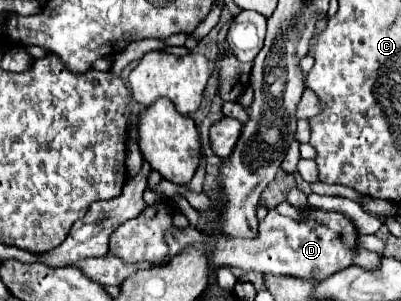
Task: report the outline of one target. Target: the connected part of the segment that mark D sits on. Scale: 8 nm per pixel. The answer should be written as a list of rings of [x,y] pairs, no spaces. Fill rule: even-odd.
[[[270,209],[268,215],[260,221],[258,235],[252,239],[208,239],[204,237],[198,229],[194,227],[184,227],[176,229],[172,227],[172,233],[168,233],[168,253],[165,259],[171,259],[178,251],[184,247],[198,243],[198,241],[208,241],[216,245],[212,253],[212,261],[216,267],[238,267],[242,271],[258,271],[258,273],[272,273],[272,275],[292,275],[292,277],[302,277],[302,279],[326,279],[336,271],[346,269],[352,265],[352,253],[356,251],[356,227],[354,223],[334,211],[326,211],[326,225],[318,225],[314,215],[306,209],[306,221],[296,223],[290,217],[284,217],[276,213],[276,209]]]

